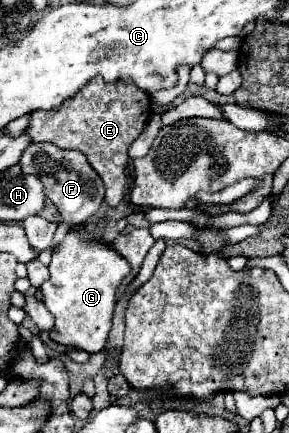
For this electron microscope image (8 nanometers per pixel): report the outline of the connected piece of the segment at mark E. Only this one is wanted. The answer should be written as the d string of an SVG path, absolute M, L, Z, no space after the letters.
M95 77L79 95L63 101L59 109L35 111L27 131L33 141L47 141L61 149L79 149L85 153L91 167L105 183L105 203L117 207L125 197L127 149L143 131L149 117L151 101L147 93L139 91L135 85L105 83L101 77Z

